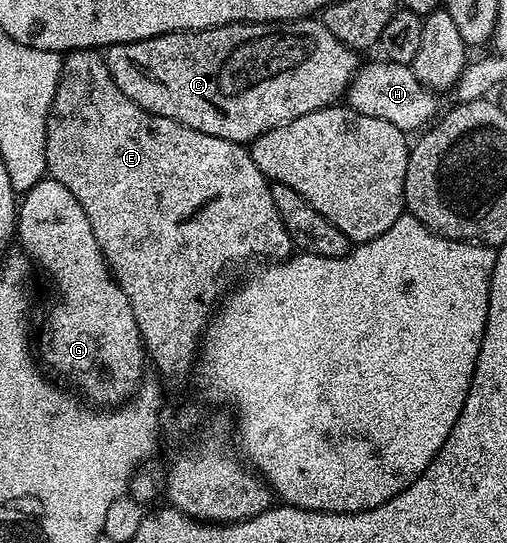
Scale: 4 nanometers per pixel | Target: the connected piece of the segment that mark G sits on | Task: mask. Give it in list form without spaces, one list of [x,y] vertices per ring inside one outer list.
[[[43,179],[27,189],[18,205],[18,245],[19,241],[31,264],[35,268],[37,265],[52,280],[52,289],[56,292],[56,302],[53,303],[52,310],[44,321],[44,330],[40,333],[39,360],[45,366],[48,364],[61,377],[61,382],[69,381],[73,385],[71,388],[93,406],[119,407],[124,402],[131,401],[145,380],[144,342],[140,339],[130,299],[126,299],[116,278],[112,276],[112,270],[108,268],[98,247],[98,239],[94,239],[90,219],[86,219],[86,211],[82,211],[78,199],[74,199],[74,195],[70,195],[70,191],[62,187],[62,183],[51,179]]]

